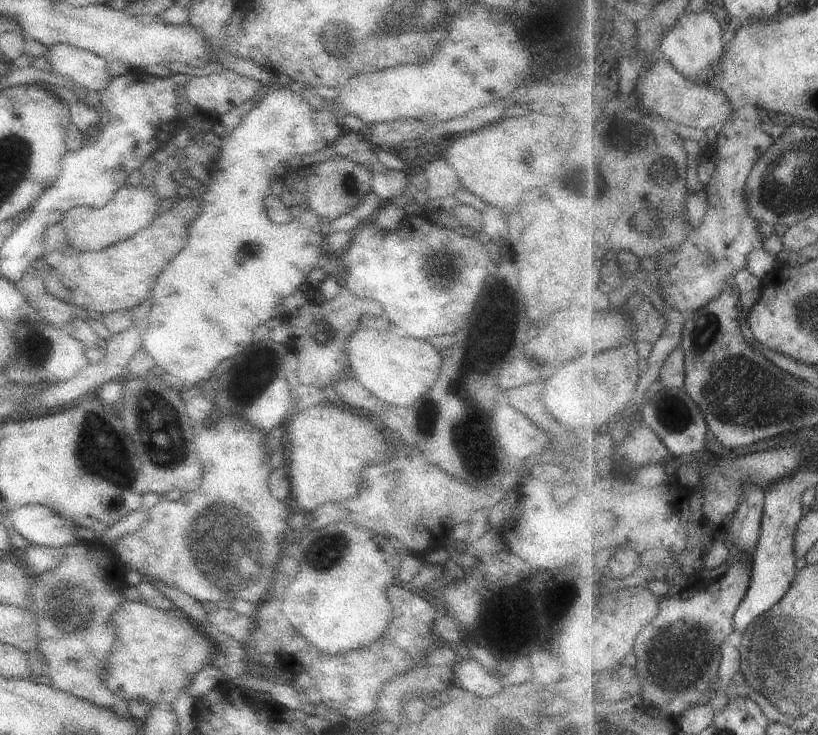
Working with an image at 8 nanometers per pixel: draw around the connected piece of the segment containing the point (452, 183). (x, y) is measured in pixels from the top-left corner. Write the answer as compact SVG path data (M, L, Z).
M444 157L429 162L425 173L428 181L426 194L432 200L454 196L460 188L463 188L458 173L446 162Z

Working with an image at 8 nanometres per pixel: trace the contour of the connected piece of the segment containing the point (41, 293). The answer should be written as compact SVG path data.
M30 267L19 280L18 286L31 302L31 305L36 310L39 310L46 322L49 321L50 325L62 328L73 318L84 321L94 316L86 309L74 303L66 302L51 293L46 286L45 279L39 274L38 267Z

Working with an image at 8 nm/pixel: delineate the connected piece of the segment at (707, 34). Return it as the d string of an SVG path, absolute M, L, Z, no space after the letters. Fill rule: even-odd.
M711 11L685 13L679 17L675 27L666 32L659 54L672 61L689 79L713 84L713 71L726 54L723 23Z

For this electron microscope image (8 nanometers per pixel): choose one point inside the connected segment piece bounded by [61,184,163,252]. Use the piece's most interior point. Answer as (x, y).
(86, 229)

